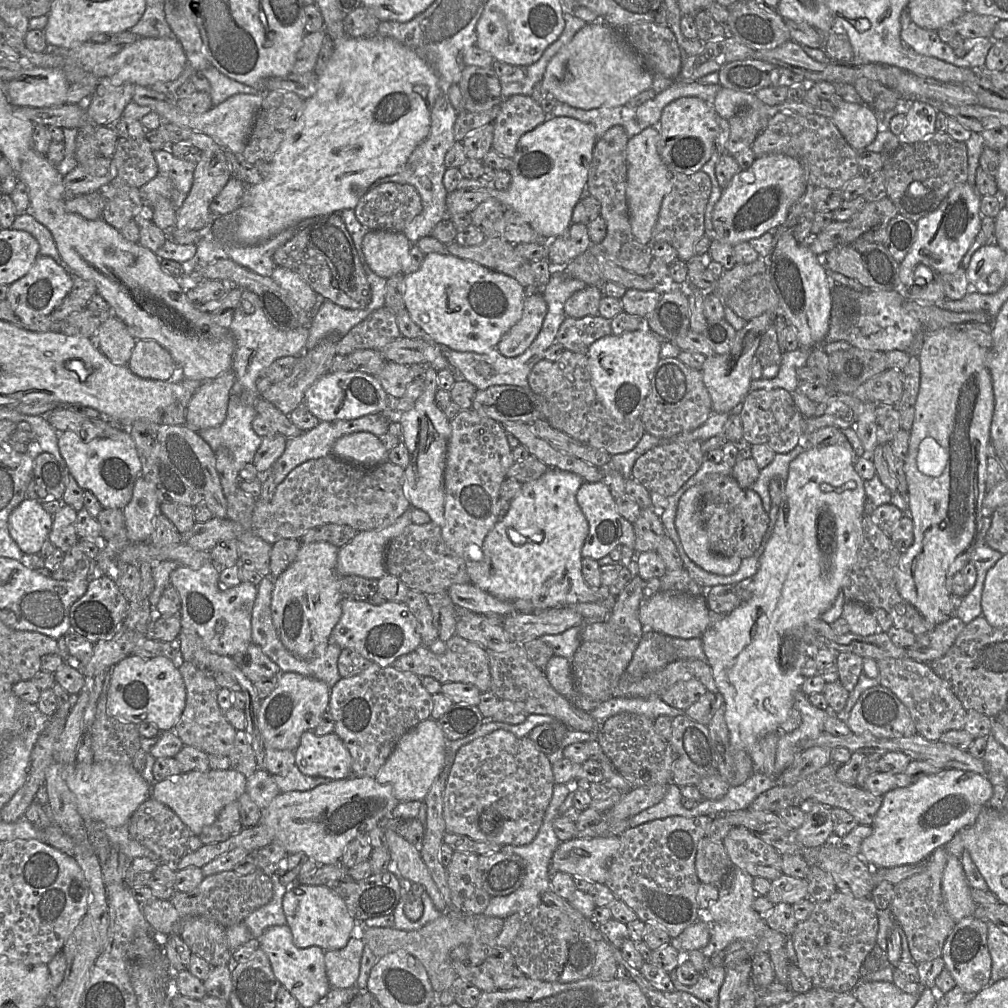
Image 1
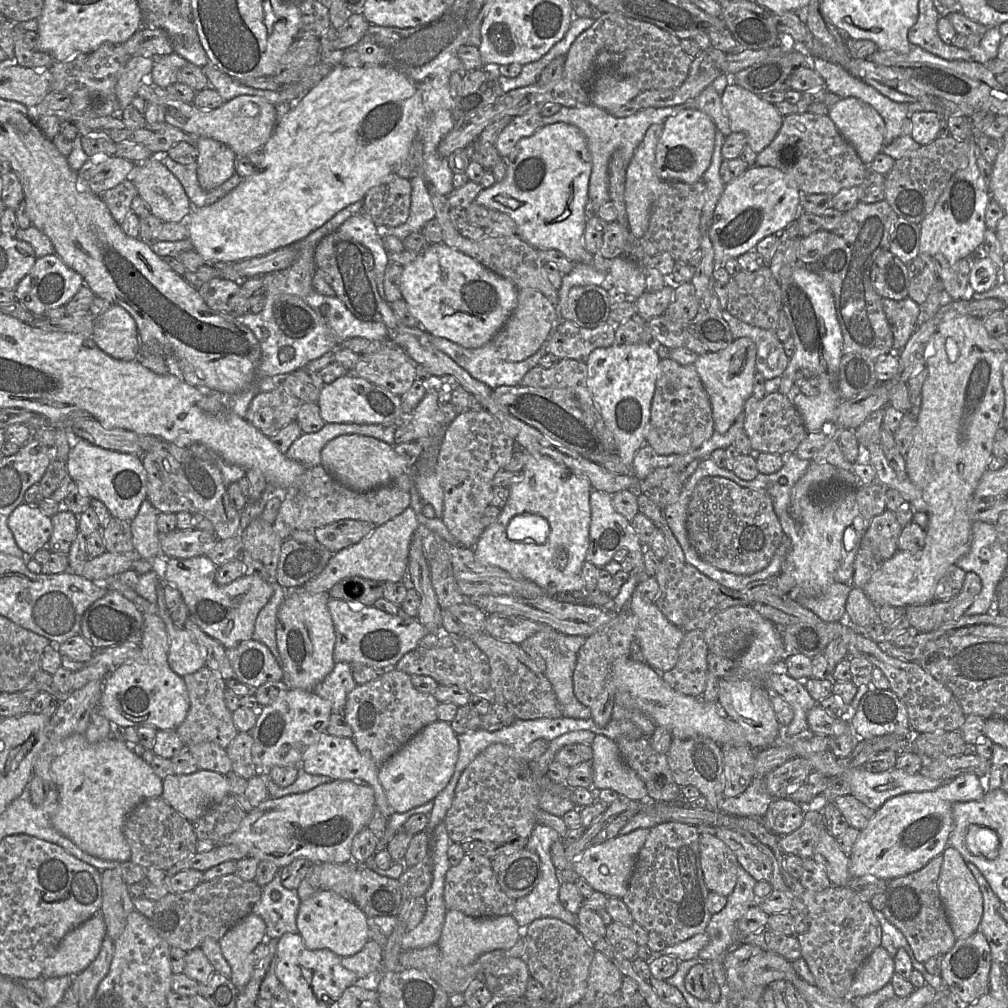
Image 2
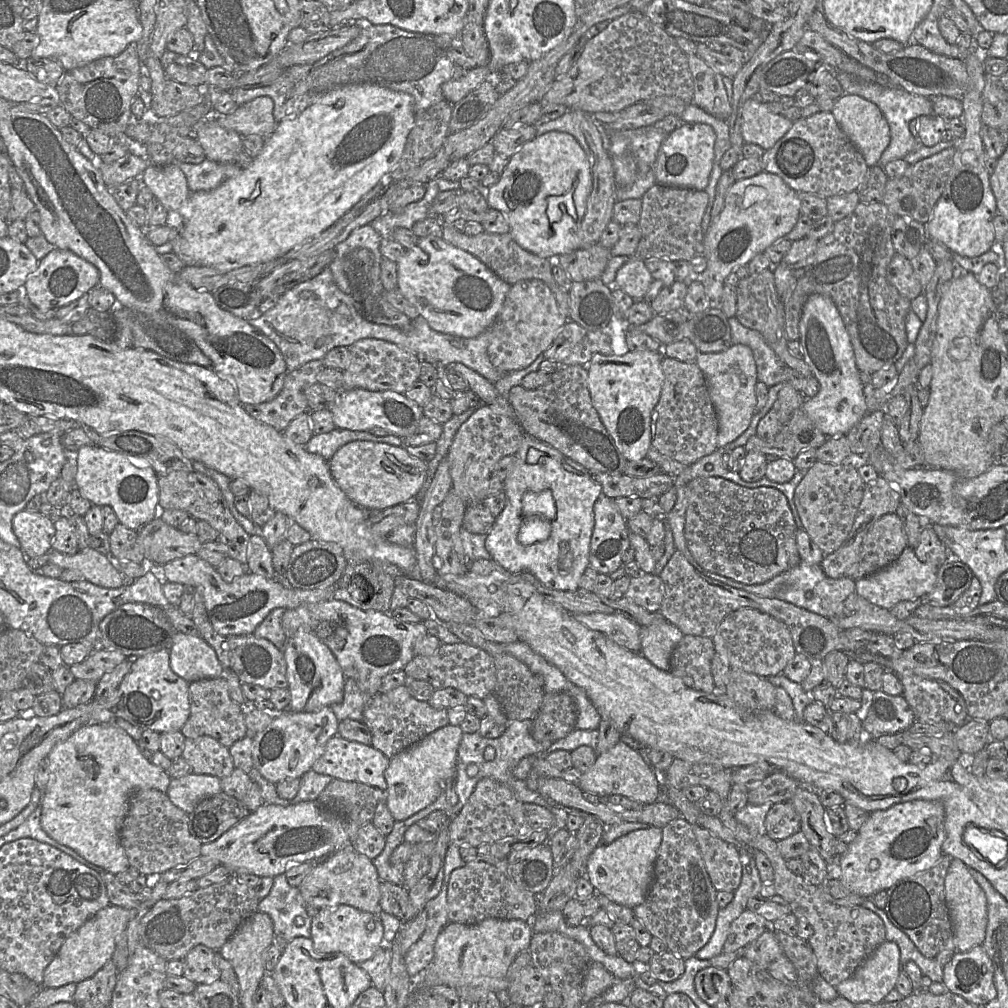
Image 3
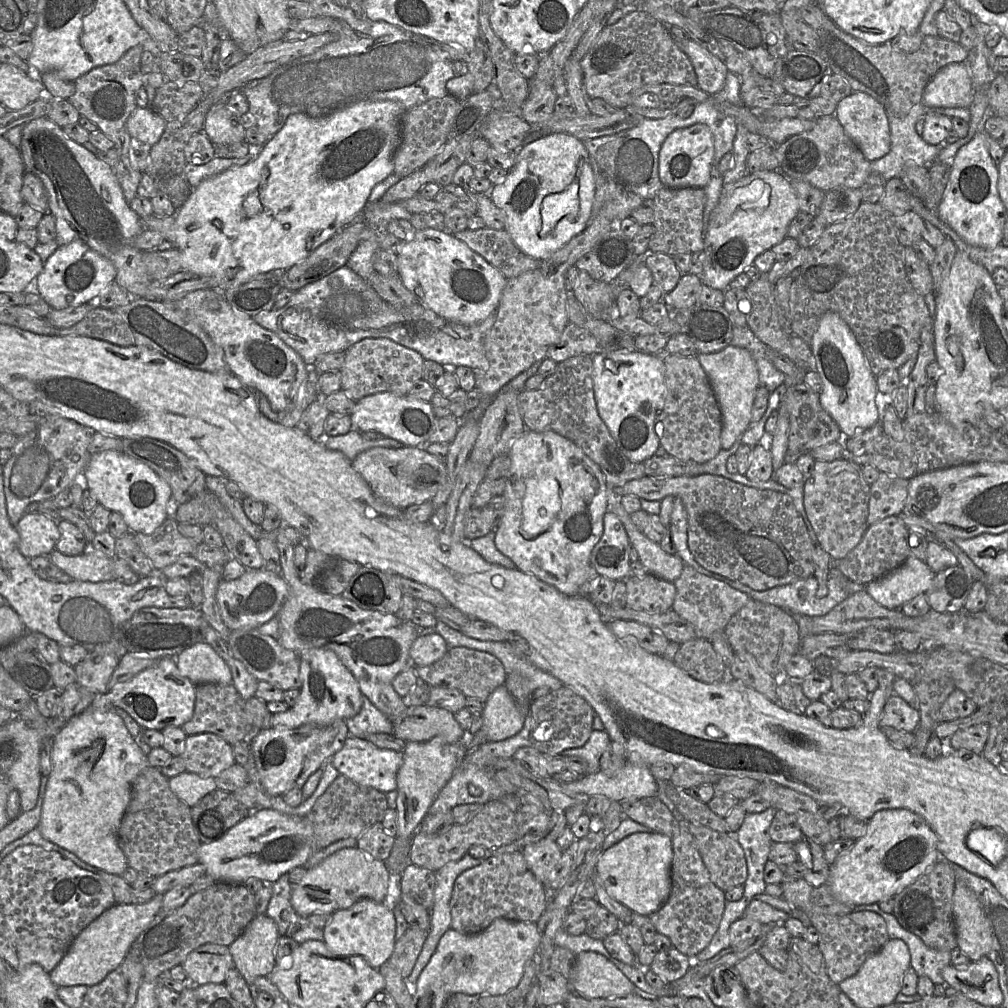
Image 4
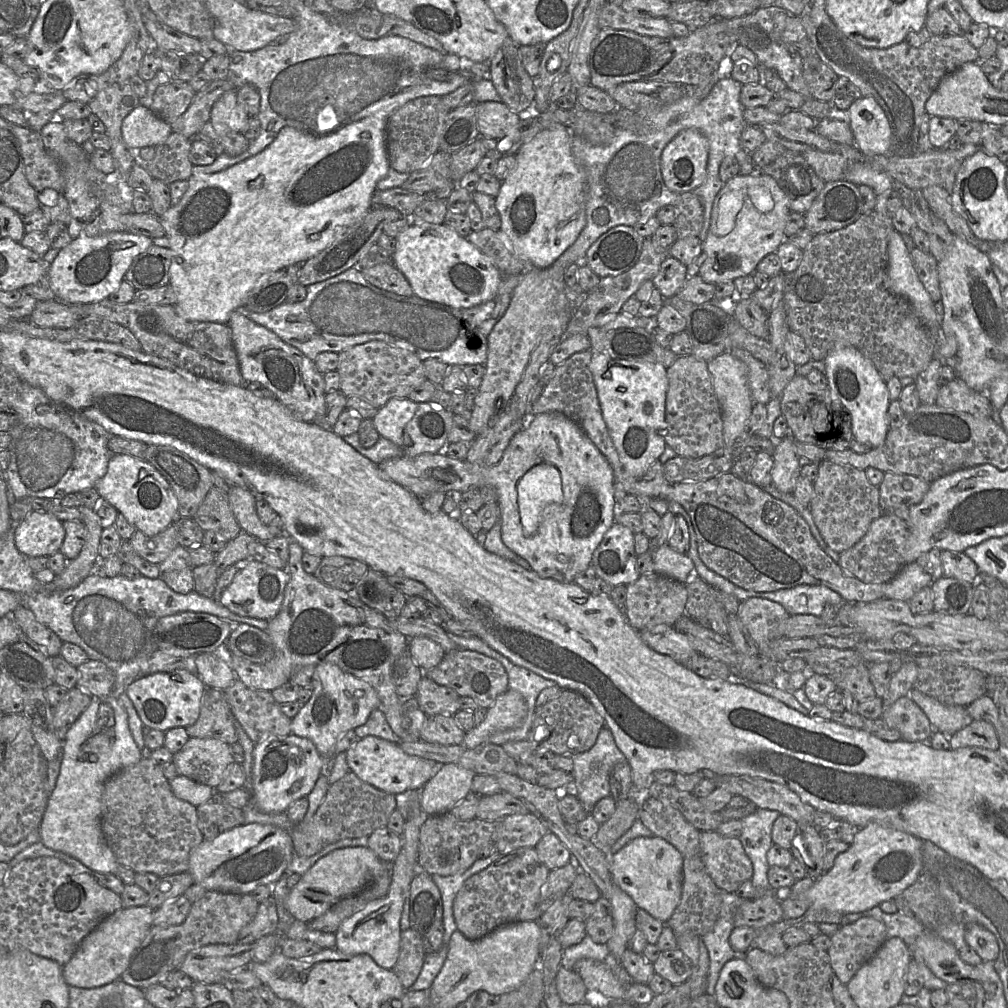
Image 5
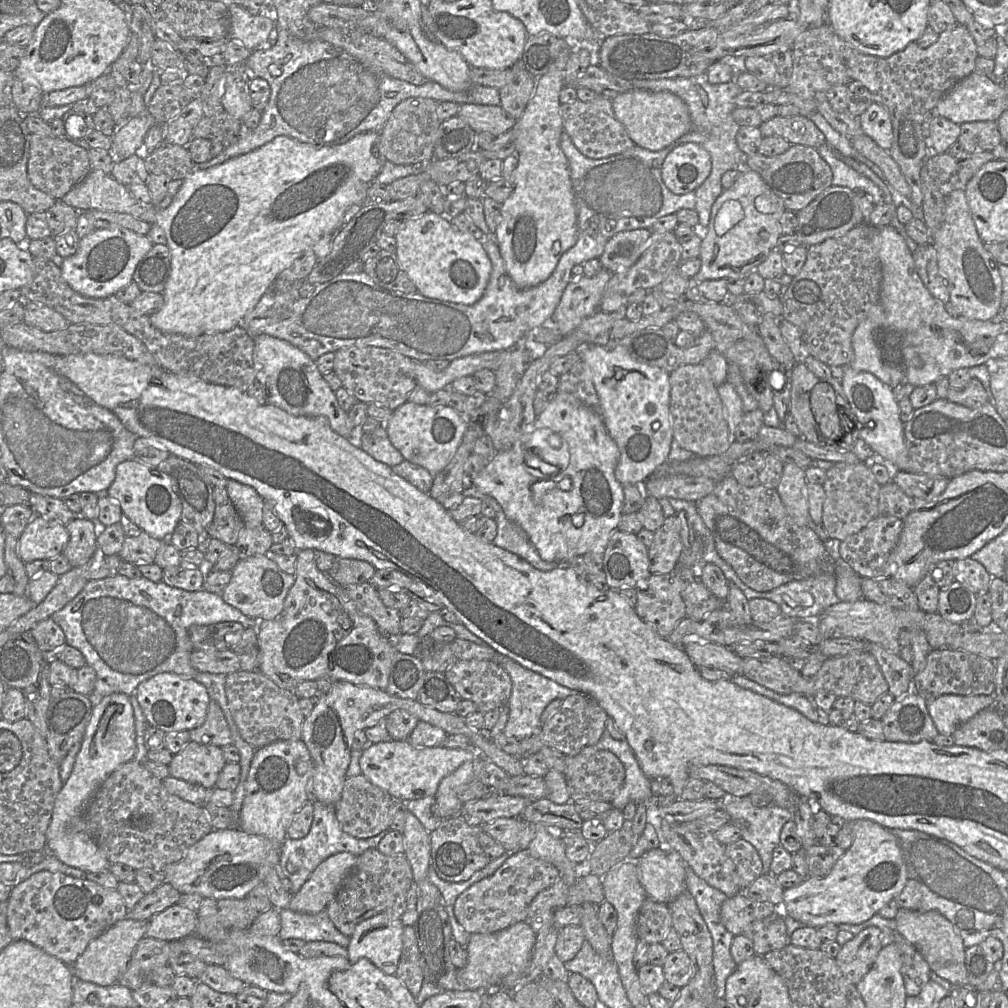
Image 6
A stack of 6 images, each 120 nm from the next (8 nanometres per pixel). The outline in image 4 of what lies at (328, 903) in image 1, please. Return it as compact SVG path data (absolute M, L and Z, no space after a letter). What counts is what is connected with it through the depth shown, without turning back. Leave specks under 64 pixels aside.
M363 899L348 909L331 914L330 920L323 928L323 942L327 948L338 956L362 956L368 964L379 969L389 961L394 946L396 921L392 910L383 903Z

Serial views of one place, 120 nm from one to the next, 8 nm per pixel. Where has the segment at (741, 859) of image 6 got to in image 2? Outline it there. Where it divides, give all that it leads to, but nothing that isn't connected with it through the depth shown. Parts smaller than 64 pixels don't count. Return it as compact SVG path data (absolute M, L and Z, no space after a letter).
M700 835L700 863L707 889L729 896L737 883L739 863L733 851L717 836Z

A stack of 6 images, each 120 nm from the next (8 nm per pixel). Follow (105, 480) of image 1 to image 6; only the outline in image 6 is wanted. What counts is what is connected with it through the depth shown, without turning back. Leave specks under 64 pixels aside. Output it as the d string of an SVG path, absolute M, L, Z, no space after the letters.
M132 459L121 462L106 495L120 505L124 515L153 538L168 540L180 522L181 500L173 489L171 478L156 466Z

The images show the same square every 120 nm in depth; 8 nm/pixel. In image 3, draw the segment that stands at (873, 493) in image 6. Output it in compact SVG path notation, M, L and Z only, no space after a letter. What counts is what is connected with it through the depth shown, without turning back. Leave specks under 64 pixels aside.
M853 456L840 464L816 460L797 485L794 503L803 529L824 555L836 551L847 539L862 501L865 485Z

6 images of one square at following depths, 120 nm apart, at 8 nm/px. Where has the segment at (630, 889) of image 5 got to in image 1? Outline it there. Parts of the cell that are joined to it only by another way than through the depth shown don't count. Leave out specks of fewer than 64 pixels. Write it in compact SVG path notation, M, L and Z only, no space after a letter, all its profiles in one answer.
M620 836L574 837L559 844L553 853L551 866L556 871L605 884L610 862L620 844Z

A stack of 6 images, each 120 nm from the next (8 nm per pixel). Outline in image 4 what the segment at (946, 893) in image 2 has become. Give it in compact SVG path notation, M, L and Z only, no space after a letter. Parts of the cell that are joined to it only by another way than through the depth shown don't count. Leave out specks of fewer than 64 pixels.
M955 883L953 914L957 948L971 961L986 957L992 937L976 894L963 883Z

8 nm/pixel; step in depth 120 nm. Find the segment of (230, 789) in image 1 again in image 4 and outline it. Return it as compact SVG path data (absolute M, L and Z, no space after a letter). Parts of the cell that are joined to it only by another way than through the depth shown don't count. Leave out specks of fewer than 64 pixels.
M186 772L169 778L171 791L188 807L194 807L204 796L217 789L215 778L201 778Z

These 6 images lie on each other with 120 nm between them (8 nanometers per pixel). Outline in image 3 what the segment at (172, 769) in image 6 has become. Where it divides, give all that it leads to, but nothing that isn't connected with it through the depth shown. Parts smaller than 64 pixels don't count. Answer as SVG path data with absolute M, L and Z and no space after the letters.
M207 735L186 738L182 757L189 763L195 774L222 779L235 769L229 748Z

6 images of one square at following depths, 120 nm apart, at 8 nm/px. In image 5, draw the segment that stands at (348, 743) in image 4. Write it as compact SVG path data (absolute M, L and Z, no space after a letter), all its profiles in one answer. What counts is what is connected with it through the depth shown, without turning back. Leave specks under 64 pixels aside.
M375 737L360 738L346 751L346 760L350 771L362 781L390 794L399 794L407 790L422 790L425 784L444 765L436 761L406 754L399 743Z

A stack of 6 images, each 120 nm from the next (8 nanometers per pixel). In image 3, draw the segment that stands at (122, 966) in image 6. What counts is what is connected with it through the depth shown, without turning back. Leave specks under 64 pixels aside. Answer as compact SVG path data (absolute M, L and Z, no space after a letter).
M146 876L147 887L153 888L151 898L140 903L136 909L127 909L109 905L82 926L75 930L64 941L58 953L44 971L42 987L59 988L69 983L79 983L92 977L102 968L115 951L117 937L126 929L128 923L135 917L143 917L159 900L164 899L168 883L159 876Z

